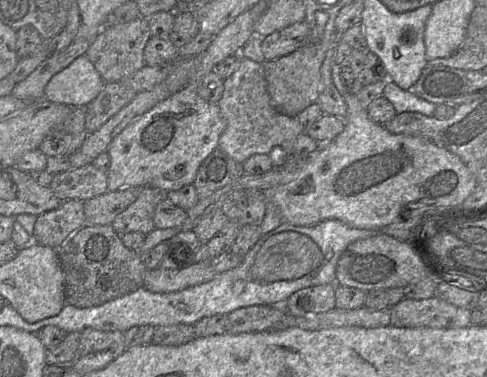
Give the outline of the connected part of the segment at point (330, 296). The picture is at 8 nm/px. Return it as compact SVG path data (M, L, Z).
M336 284L302 288L291 294L282 305L287 314L304 317L327 312L336 307Z

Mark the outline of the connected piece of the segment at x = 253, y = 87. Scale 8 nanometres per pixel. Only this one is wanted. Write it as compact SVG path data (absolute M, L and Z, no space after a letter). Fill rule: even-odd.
M240 56L238 69L224 79L224 91L217 104L226 123L226 128L219 138L218 148L239 163L244 163L254 154L276 152L282 157L289 156L292 154L295 140L305 132L305 128L297 117L282 114L273 106L264 76L264 65L242 56Z

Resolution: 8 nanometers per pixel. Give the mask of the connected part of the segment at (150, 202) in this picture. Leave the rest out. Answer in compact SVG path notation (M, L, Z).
M141 188L137 199L115 217L112 227L120 235L129 232L149 234L155 229L155 208L159 202L167 198L166 193L158 188Z

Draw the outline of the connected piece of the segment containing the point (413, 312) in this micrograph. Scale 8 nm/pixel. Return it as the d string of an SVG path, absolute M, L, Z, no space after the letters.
M439 297L403 299L389 310L390 324L395 327L452 329L471 325L470 309L455 306Z

